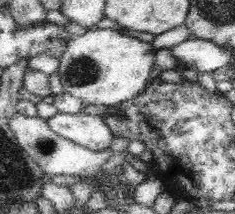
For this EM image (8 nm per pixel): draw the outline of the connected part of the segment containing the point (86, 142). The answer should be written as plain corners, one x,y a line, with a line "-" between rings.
57,113
47,121
51,129
66,140
94,152
102,152
110,148
114,140
115,134
107,123
107,119
100,115

